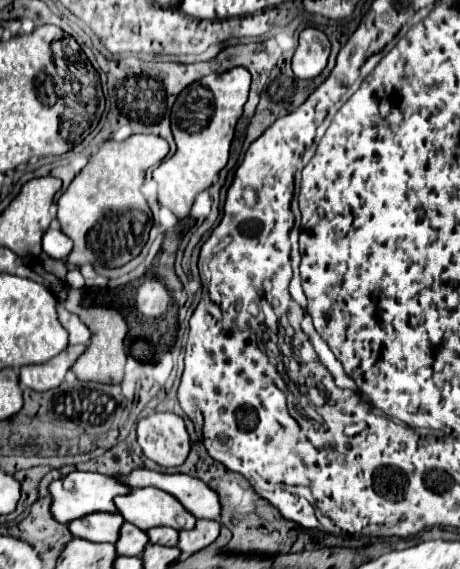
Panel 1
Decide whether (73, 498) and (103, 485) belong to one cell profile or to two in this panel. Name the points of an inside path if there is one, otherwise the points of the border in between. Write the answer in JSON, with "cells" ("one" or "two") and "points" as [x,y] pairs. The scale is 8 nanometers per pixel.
{"cells":"one","points":[[87,500]]}

